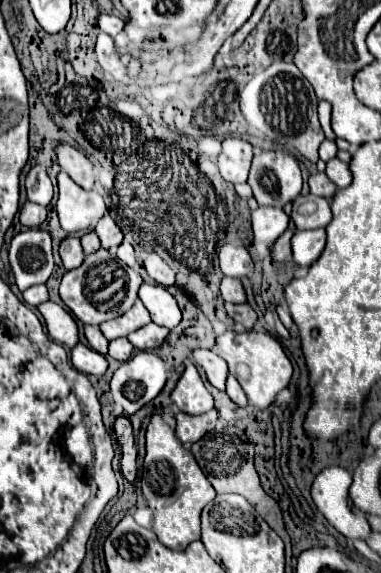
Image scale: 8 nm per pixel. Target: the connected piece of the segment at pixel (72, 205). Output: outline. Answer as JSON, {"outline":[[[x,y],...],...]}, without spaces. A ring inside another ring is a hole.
{"outline":[[[67,173],[57,175],[57,187],[59,199],[55,209],[61,227],[67,233],[91,231],[107,211],[103,197],[97,191],[81,189]]]}

